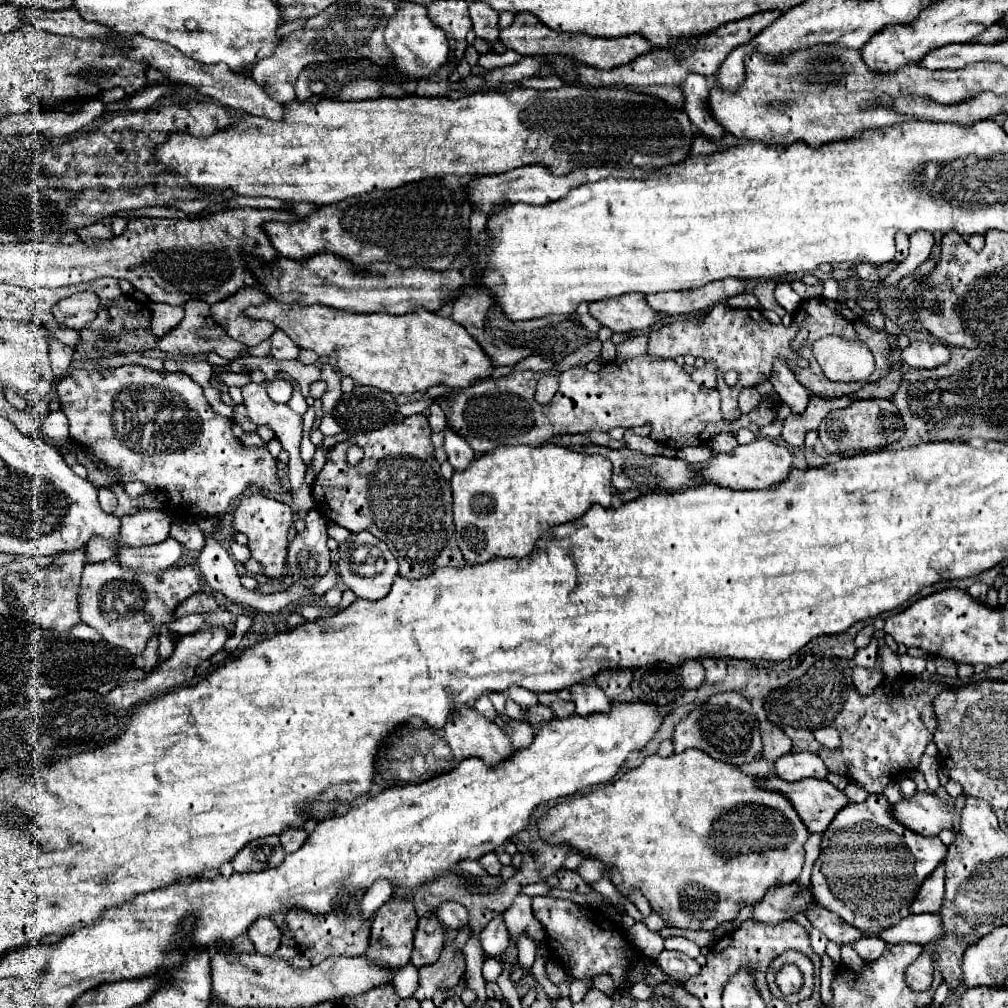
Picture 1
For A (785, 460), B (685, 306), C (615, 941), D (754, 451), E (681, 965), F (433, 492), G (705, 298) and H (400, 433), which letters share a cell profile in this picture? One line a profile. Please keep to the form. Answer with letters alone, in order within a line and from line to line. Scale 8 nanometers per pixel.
A D
B G
C
E
F H

